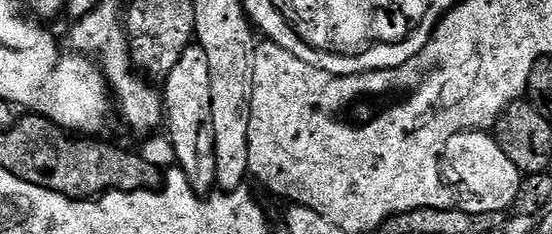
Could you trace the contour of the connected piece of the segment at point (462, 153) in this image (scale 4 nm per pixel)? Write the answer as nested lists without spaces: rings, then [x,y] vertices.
[[[466,130],[448,141],[442,159],[442,173],[445,183],[458,199],[459,209],[468,214],[507,211],[514,204],[514,196],[518,196],[522,177],[514,160],[510,160],[510,156],[502,152],[495,137],[491,133],[478,130]]]

